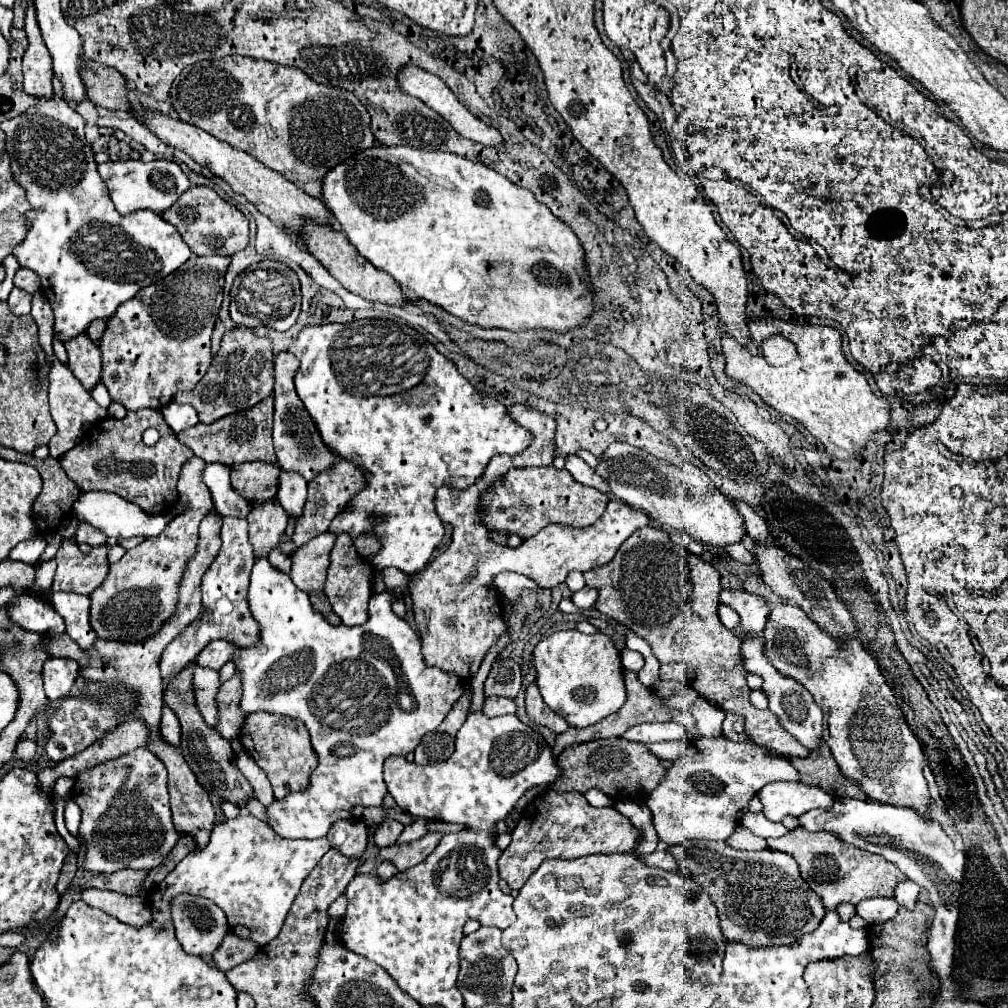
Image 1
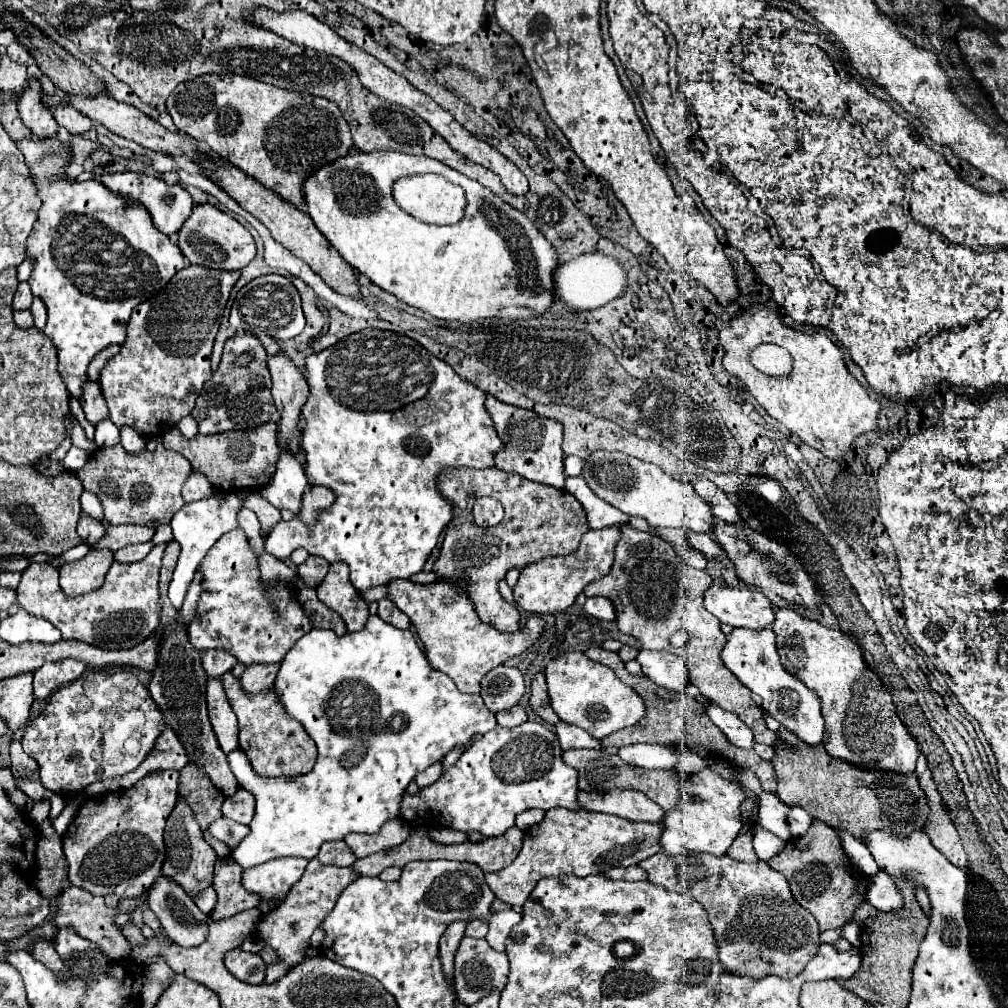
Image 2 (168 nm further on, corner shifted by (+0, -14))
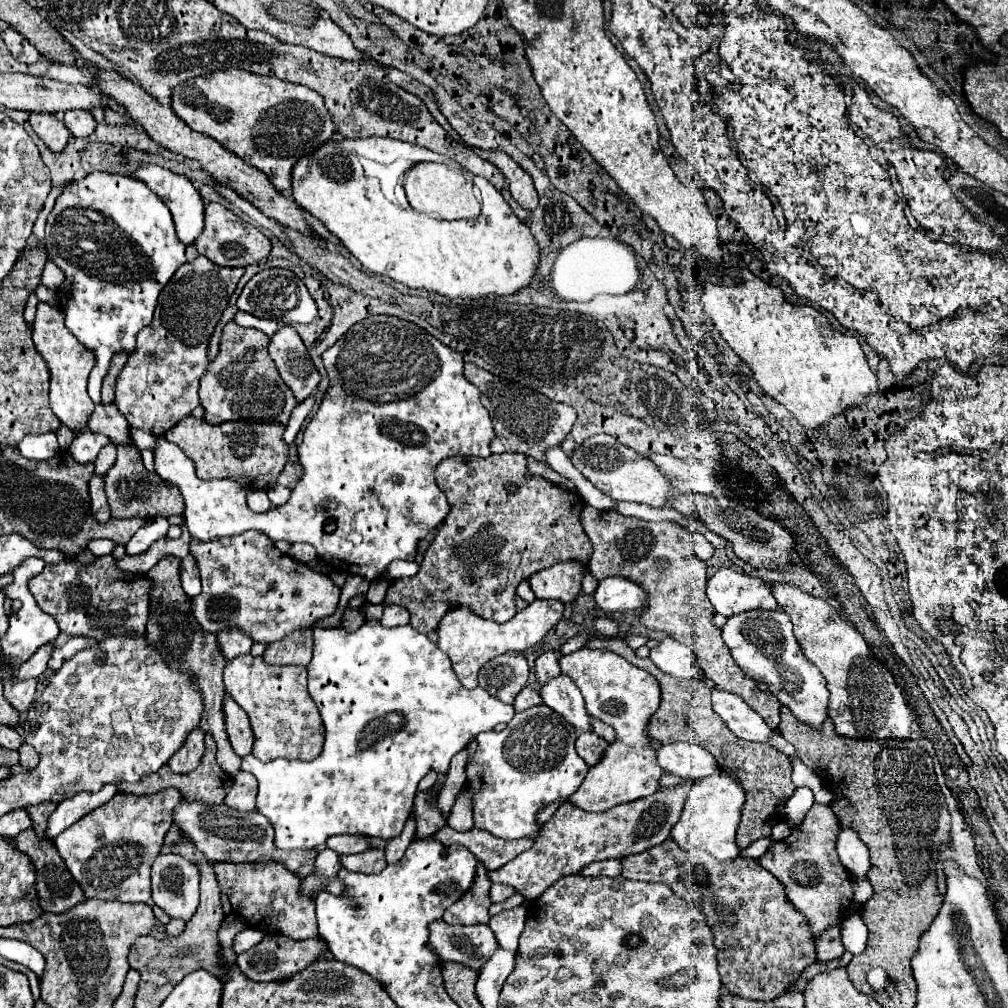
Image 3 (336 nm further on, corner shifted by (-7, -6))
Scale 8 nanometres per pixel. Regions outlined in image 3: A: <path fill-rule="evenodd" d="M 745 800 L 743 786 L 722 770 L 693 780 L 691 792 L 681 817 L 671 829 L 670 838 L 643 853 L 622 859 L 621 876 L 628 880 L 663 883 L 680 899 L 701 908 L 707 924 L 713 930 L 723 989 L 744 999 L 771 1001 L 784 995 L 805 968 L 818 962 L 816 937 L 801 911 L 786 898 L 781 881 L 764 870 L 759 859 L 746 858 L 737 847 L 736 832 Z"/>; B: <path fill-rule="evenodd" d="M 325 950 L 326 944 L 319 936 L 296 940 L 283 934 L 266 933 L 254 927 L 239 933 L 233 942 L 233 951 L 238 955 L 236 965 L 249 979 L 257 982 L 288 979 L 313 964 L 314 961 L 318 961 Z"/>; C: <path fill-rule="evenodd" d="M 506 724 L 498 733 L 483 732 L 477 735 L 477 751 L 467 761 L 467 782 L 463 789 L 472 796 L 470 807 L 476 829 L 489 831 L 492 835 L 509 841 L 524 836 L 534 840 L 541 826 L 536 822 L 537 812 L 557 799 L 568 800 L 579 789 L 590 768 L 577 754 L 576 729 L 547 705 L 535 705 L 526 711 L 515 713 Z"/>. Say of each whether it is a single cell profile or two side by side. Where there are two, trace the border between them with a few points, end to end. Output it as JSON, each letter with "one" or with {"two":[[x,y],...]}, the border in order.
{"A":{"two":[[670,838],[686,850],[702,849],[720,860],[732,858],[740,853]]},"B":{"two":[[267,933],[255,946],[244,950],[238,956]]},"C":"one"}

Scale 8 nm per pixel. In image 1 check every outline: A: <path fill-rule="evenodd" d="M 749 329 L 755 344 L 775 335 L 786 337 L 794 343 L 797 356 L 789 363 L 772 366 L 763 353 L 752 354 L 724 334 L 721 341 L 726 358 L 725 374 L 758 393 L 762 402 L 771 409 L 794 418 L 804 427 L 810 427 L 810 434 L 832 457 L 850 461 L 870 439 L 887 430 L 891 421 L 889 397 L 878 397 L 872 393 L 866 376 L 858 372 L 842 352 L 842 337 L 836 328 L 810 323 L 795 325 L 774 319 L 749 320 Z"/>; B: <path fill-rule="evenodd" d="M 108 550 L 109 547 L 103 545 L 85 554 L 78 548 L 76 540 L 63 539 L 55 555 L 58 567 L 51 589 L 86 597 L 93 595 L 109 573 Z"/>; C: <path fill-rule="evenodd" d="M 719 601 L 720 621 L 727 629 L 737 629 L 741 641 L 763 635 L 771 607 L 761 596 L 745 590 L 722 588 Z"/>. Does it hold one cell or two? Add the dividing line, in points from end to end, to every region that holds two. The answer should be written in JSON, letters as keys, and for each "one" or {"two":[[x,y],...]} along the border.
{"A":"one","B":"one","C":{"two":[[721,603],[727,604],[739,616],[737,629]]}}

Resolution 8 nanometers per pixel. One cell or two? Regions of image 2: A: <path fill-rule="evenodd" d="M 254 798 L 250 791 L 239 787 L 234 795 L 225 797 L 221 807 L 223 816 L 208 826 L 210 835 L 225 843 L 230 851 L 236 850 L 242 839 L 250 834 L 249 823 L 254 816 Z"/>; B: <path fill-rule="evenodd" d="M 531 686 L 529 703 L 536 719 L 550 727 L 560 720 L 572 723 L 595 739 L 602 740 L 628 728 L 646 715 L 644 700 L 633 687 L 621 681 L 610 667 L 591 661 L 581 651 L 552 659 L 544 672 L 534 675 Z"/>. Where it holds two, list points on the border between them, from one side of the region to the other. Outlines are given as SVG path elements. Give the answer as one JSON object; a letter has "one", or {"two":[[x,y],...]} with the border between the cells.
{"A":{"two":[[222,816],[235,820],[248,825]]},"B":{"two":[[544,672],[550,704],[560,719]]}}

